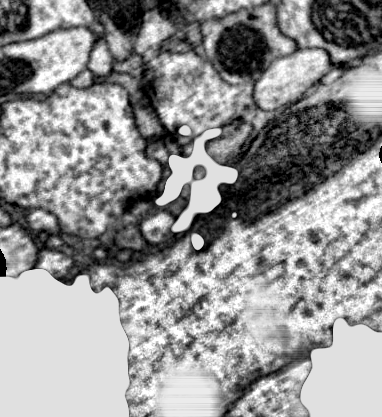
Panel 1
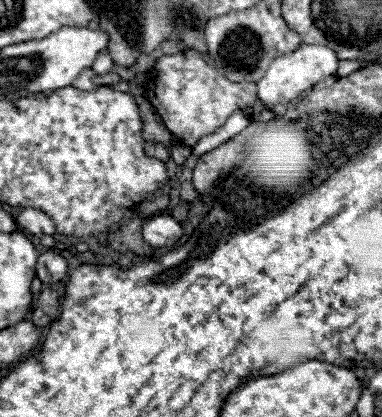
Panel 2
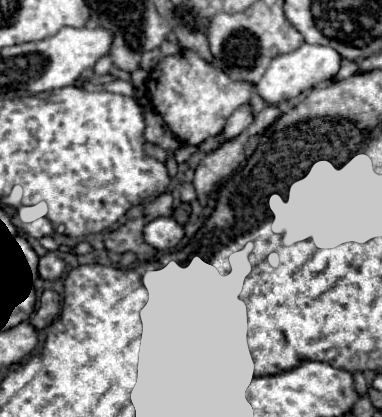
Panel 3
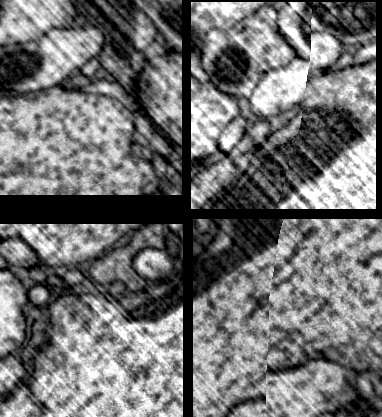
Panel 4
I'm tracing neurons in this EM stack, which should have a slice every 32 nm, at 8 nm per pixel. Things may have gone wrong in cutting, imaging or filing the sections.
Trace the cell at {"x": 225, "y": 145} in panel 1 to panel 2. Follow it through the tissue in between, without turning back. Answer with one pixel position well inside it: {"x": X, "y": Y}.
{"x": 215, "y": 163}

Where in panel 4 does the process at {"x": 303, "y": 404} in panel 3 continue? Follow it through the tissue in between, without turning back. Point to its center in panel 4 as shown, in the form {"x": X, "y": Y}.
{"x": 297, "y": 397}

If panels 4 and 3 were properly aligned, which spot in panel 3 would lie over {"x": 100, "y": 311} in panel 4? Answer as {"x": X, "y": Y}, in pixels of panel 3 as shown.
{"x": 112, "y": 282}

